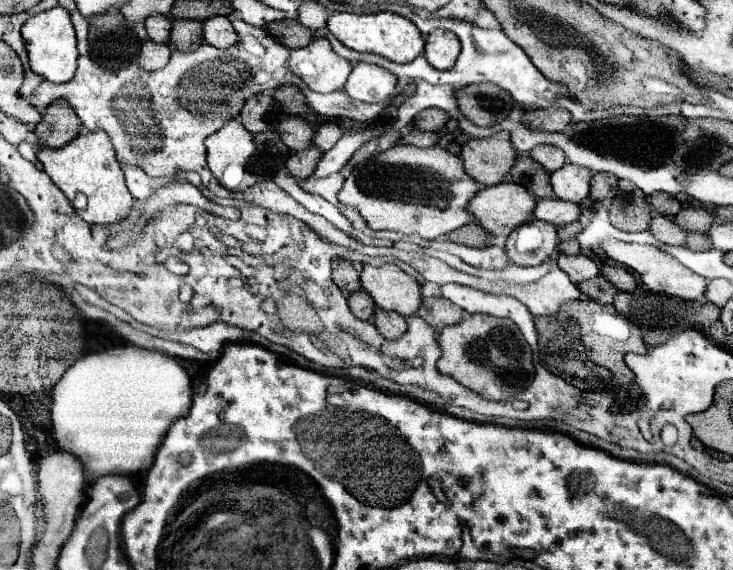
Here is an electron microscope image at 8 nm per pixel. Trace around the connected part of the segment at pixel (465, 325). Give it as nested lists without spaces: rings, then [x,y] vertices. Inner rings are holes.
[[[469,315],[457,325],[443,327],[437,343],[441,347],[441,359],[437,361],[437,369],[443,375],[451,375],[467,389],[479,393],[483,399],[505,401],[517,391],[529,387],[535,375],[531,363],[531,349],[515,323],[511,323],[511,319]]]

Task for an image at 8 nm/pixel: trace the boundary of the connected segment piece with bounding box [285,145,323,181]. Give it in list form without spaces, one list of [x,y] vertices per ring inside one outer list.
[[[307,147],[307,149],[303,149],[303,151],[297,151],[297,153],[293,153],[289,159],[287,159],[287,163],[285,163],[285,167],[289,169],[289,173],[295,177],[295,179],[307,179],[309,175],[313,175],[313,171],[315,171],[315,167],[317,167],[317,163],[319,163],[319,159],[321,159],[321,151],[317,149],[317,147]]]

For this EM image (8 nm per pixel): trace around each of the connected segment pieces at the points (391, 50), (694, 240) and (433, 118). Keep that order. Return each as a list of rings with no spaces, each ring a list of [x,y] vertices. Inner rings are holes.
[[[333,13],[327,23],[329,31],[353,51],[383,55],[393,63],[407,63],[419,57],[425,49],[419,29],[405,17],[395,13],[373,13],[373,15],[353,15],[353,13]]]
[[[689,233],[687,237],[687,249],[693,249],[693,251],[701,251],[701,249],[709,249],[709,237],[703,235],[703,233]]]
[[[425,109],[413,119],[413,123],[421,131],[439,131],[447,123],[447,119],[449,117],[443,115],[441,109]]]

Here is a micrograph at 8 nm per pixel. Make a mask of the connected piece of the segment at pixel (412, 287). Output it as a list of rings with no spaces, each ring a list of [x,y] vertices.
[[[365,265],[361,273],[361,287],[371,295],[379,309],[409,317],[421,307],[419,283],[411,275],[403,273],[397,265]]]

